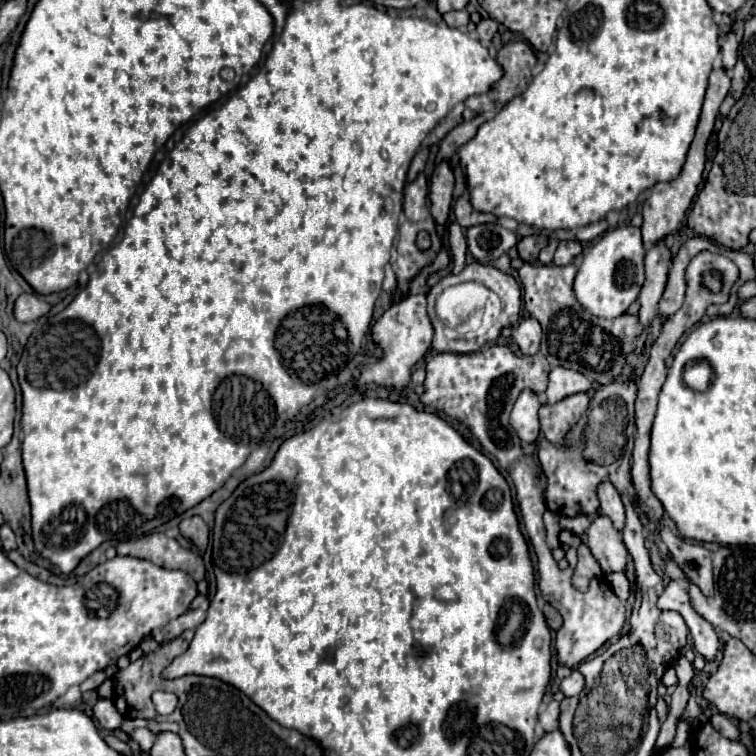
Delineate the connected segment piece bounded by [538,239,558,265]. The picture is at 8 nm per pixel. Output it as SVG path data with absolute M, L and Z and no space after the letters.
M548 239L548 245L540 251L538 261L540 261L540 263L544 263L544 265L550 265L550 263L552 263L552 255L554 255L554 251L556 251L556 247L558 247L558 239Z

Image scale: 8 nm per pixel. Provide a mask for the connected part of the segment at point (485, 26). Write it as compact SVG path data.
M482 19L482 21L478 23L476 31L478 31L480 43L482 43L484 47L488 47L490 41L492 41L492 37L494 37L494 33L498 31L498 23L496 23L494 19Z

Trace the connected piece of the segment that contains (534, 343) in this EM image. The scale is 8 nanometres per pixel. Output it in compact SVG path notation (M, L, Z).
M532 317L524 319L516 329L512 329L512 341L520 347L522 355L536 355L540 349L540 337L540 323Z

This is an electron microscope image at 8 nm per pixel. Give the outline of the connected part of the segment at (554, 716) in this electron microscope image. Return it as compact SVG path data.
M550 701L546 711L540 715L540 725L544 727L546 733L550 731L558 731L558 717L560 717L560 703L558 701Z

